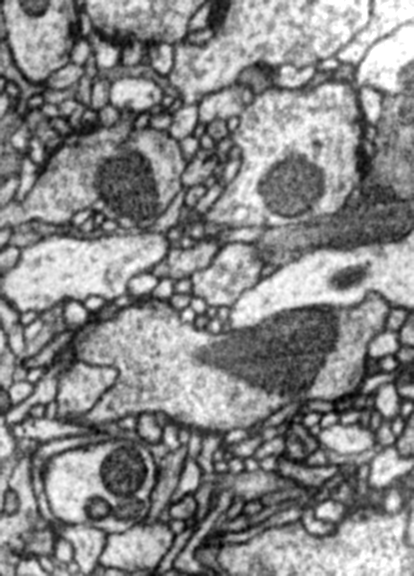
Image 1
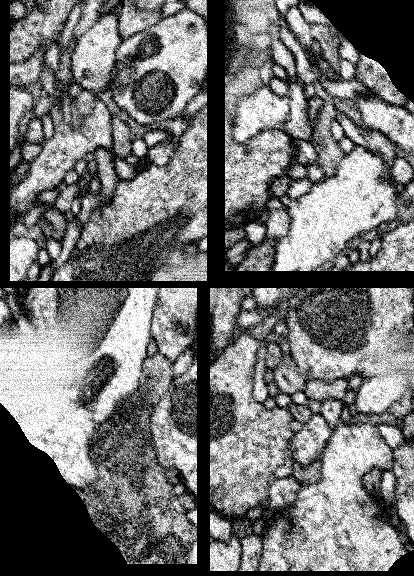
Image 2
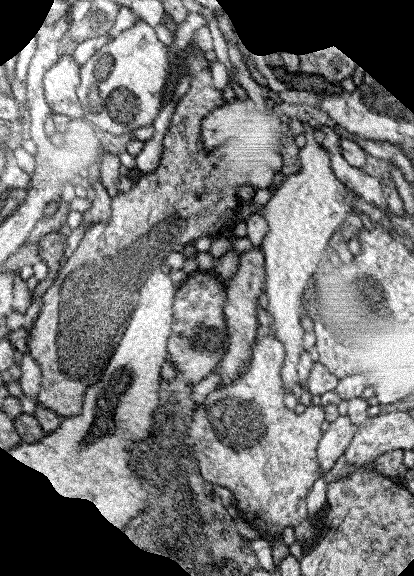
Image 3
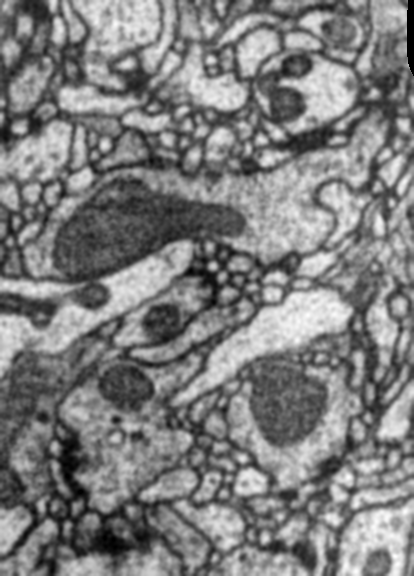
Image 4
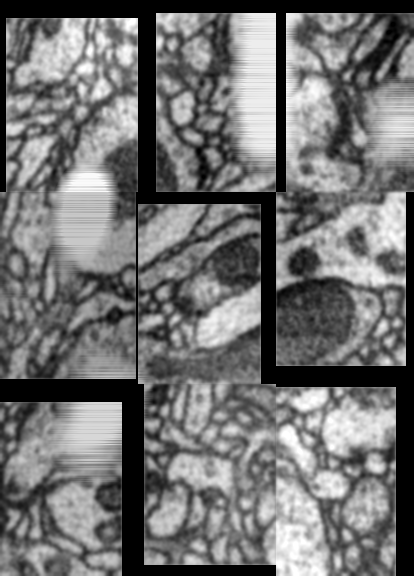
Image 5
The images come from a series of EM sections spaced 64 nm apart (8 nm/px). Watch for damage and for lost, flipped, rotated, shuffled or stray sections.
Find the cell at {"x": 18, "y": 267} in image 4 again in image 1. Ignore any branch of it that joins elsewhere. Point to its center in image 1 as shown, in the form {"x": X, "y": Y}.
{"x": 395, "y": 322}

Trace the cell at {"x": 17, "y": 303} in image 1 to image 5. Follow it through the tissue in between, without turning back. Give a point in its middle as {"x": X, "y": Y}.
{"x": 107, "y": 250}

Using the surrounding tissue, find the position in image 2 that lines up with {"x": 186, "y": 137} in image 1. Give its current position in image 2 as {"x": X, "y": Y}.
{"x": 316, "y": 388}

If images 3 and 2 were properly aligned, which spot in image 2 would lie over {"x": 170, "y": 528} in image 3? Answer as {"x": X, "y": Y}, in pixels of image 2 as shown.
{"x": 119, "y": 513}

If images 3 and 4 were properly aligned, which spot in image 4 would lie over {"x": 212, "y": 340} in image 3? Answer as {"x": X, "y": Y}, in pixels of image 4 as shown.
{"x": 169, "y": 326}

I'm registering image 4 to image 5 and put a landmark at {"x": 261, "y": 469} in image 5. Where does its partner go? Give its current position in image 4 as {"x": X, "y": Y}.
{"x": 160, "y": 92}

